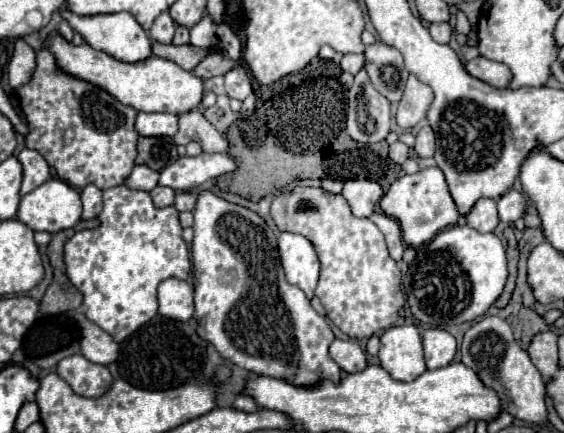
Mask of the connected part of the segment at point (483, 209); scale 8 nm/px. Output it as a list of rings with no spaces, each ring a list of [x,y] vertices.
[[[480,199],[476,205],[464,215],[466,223],[474,227],[478,233],[490,233],[498,225],[498,211],[496,211],[496,201],[494,199]]]

